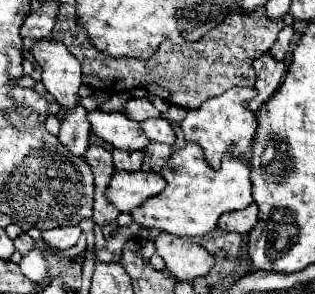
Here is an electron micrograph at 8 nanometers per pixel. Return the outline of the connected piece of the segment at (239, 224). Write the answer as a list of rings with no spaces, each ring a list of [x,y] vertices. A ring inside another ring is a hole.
[[[251,203],[249,207],[241,211],[231,211],[229,215],[223,215],[219,219],[219,229],[223,231],[235,231],[235,233],[249,233],[257,225],[257,205]]]

